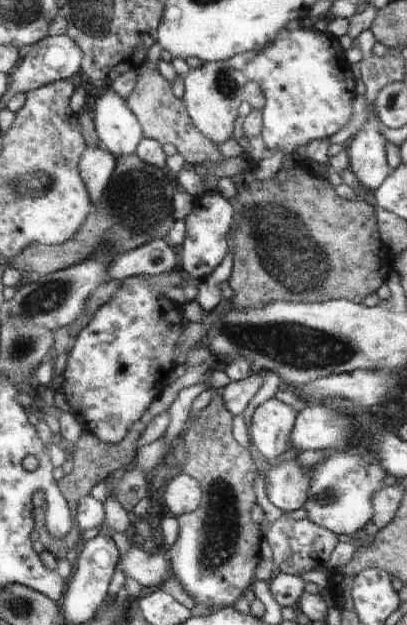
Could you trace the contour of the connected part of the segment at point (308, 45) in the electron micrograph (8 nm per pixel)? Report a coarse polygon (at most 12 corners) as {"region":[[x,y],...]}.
{"region":[[281,29],[241,71],[287,154],[354,113],[339,39]]}

